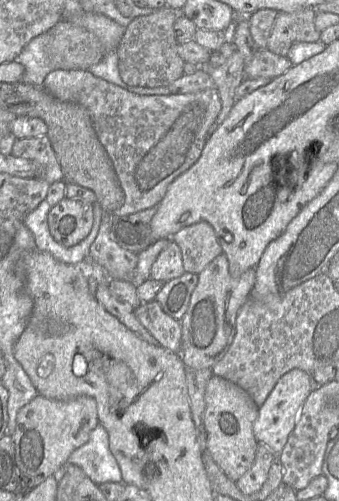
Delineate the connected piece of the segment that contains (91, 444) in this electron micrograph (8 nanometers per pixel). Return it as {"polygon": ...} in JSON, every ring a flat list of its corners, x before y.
{"polygon":[[100,423,90,433,88,442,73,451,53,474,57,482,60,482,70,465,80,466,96,485,122,483,120,467,109,449,108,433]]}

